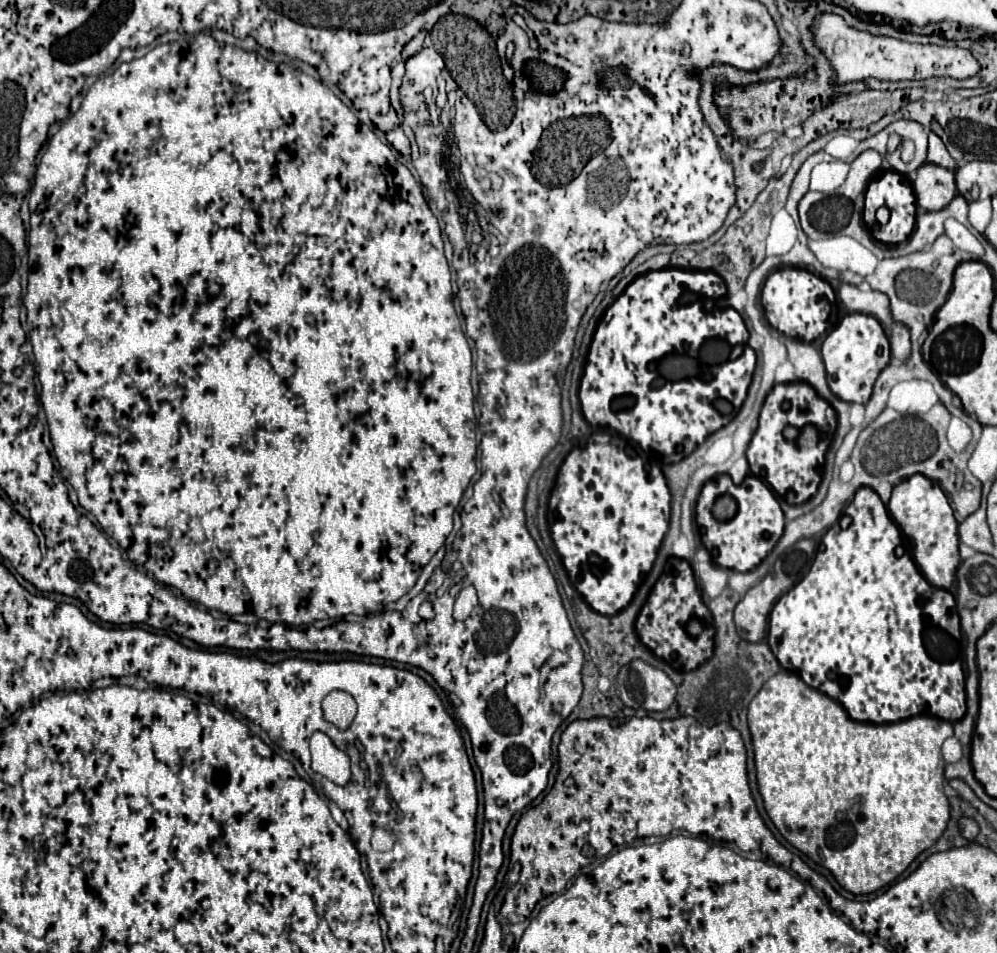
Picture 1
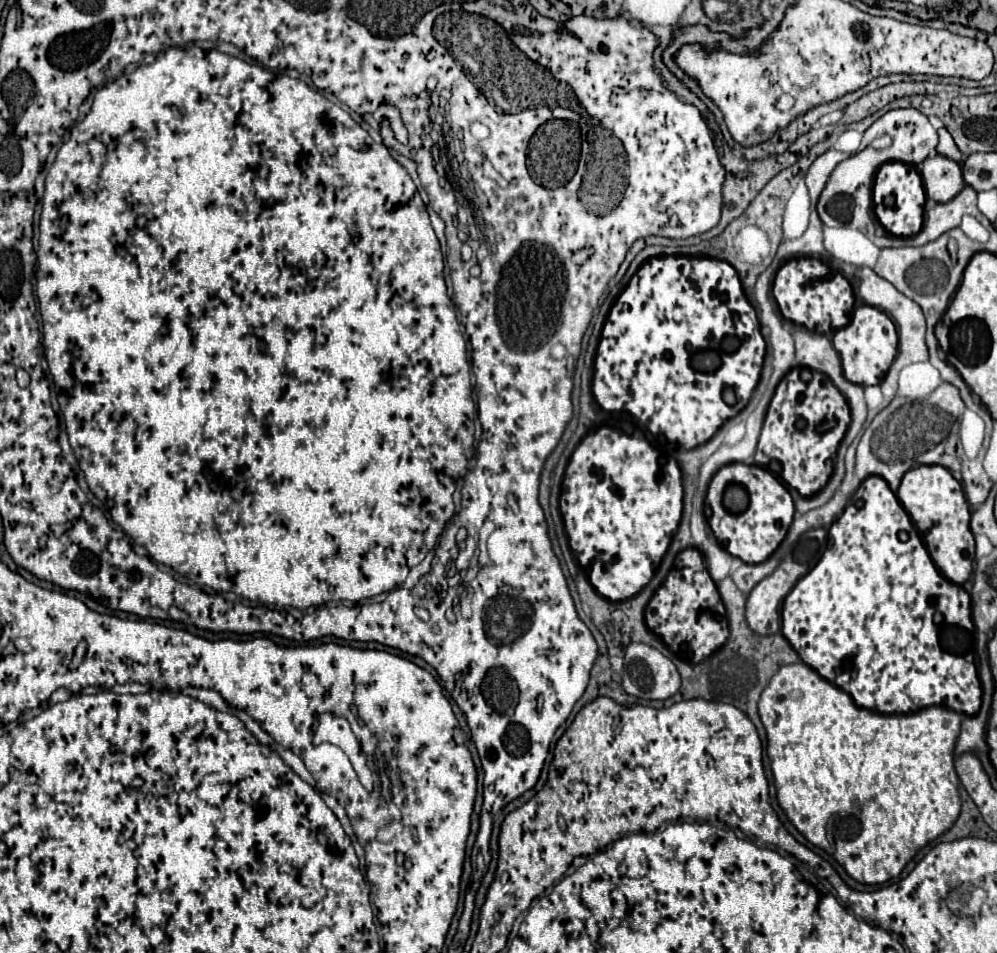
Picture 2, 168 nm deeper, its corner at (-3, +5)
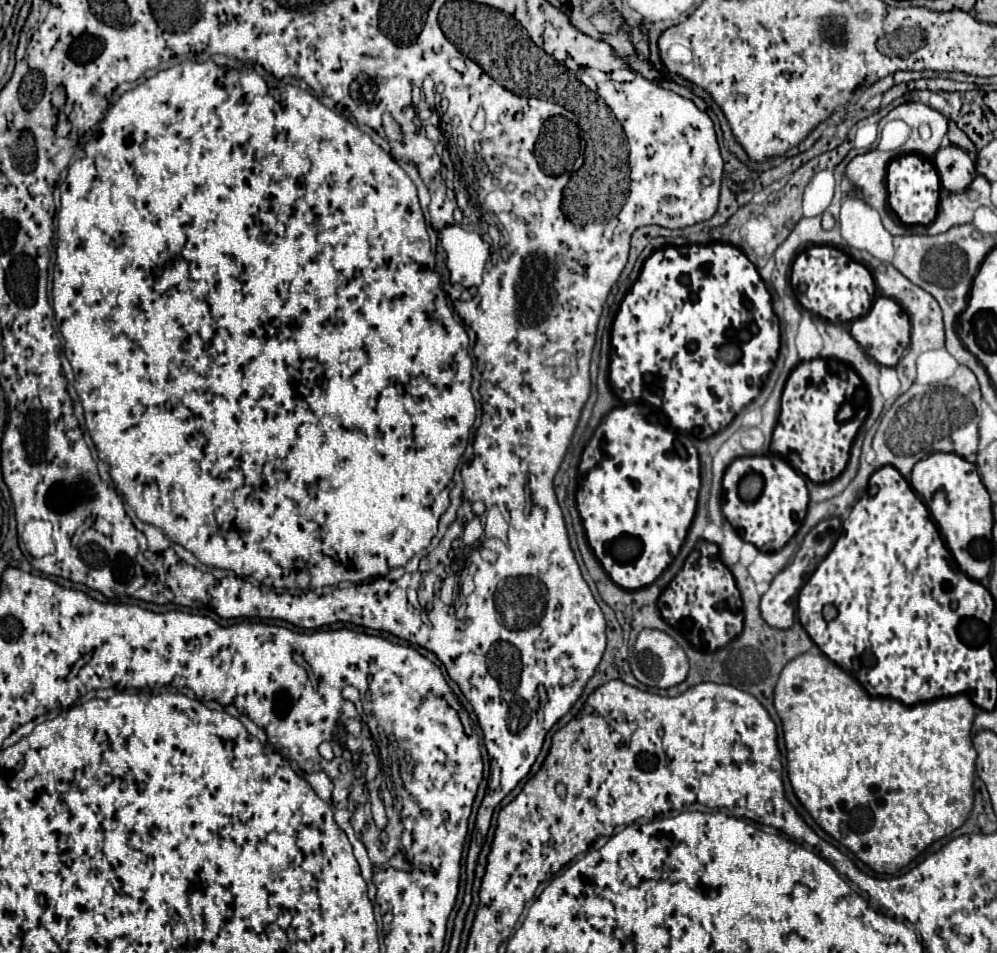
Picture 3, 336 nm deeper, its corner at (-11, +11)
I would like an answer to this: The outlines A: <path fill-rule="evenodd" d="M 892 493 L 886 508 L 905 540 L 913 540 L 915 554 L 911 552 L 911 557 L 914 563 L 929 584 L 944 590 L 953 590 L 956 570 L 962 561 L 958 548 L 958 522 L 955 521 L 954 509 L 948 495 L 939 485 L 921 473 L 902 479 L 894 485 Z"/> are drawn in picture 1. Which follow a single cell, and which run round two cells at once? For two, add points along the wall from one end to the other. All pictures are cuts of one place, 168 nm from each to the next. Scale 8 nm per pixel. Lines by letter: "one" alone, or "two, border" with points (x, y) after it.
A: one

